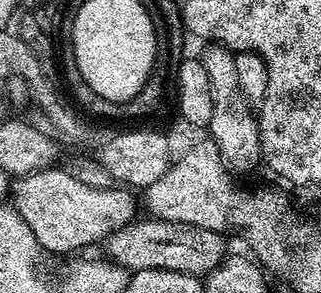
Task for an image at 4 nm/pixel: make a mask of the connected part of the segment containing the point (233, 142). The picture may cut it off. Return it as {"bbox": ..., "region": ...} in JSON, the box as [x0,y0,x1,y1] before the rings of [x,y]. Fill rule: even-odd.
{"bbox":[200,44,262,170],"region":[[[221,44],[203,45],[200,60],[204,64],[204,72],[208,72],[212,84],[212,98],[214,100],[214,115],[208,127],[209,137],[222,150],[225,163],[230,170],[250,170],[259,165],[262,156],[262,140],[258,131],[258,120],[253,113],[245,110],[240,88],[240,76],[236,76],[235,51]]]}

